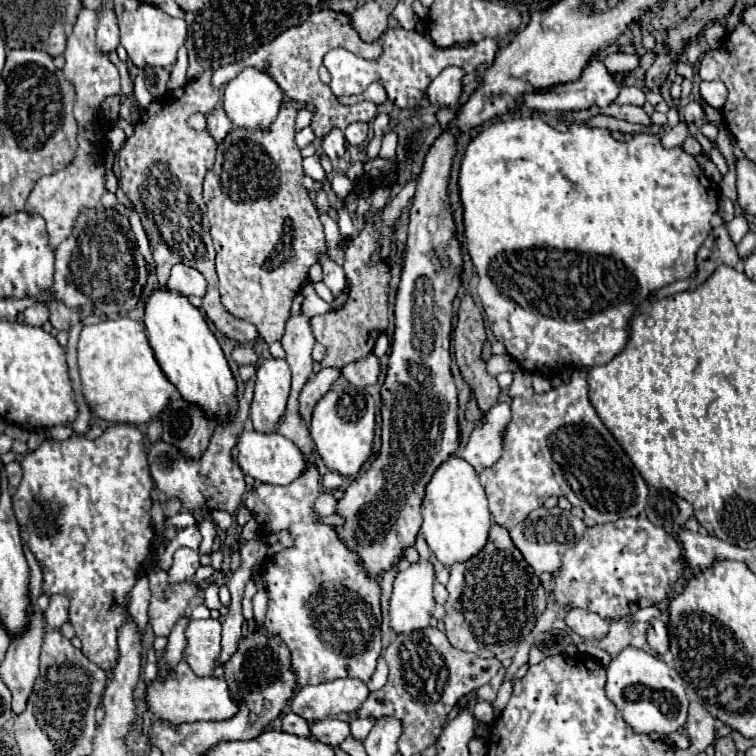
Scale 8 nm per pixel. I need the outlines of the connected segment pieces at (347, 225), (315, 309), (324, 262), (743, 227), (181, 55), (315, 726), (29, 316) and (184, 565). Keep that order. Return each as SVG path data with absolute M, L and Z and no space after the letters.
M341 205L341 207L337 209L337 217L339 217L339 231L341 231L341 235L343 235L345 239L351 239L351 235L353 235L353 221L351 221L345 205Z
M305 279L305 283L301 285L301 295L303 295L303 313L307 317L313 317L313 315L321 315L321 313L327 313L331 311L331 305L325 303L313 289L313 283L309 279Z
M319 253L319 265L323 267L323 283L331 289L333 295L339 295L345 289L343 267L329 253Z
M737 215L731 223L727 223L727 229L729 229L729 235L735 243L739 243L743 239L743 235L749 231L749 223L743 215Z
M183 45L180 47L177 53L176 63L170 73L170 79L167 83L168 91L173 91L186 84L187 68L188 68L188 53L186 47Z
M327 717L311 723L311 739L321 741L325 745L341 745L349 737L349 723Z
M37 301L37 303L33 303L31 307L25 309L23 317L25 317L25 323L27 323L27 325L41 327L45 321L49 321L49 305L47 305L47 301Z
M181 547L175 551L173 557L173 565L167 571L169 573L169 581L171 583L183 583L183 581L191 581L191 577L195 575L195 571L201 567L199 563L199 553L187 547Z

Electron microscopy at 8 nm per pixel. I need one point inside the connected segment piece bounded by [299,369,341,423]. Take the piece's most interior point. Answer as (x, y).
(317, 387)

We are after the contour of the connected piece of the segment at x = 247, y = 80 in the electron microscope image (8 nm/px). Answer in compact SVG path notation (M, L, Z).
M245 67L231 83L227 83L223 93L223 107L233 121L235 127L247 127L247 129L265 129L275 121L279 113L279 105L283 101L283 91L279 89L277 81L255 67Z

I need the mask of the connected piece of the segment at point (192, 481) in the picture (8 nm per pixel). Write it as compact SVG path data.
M249 379L245 383L245 393L237 401L237 411L231 415L229 425L219 425L219 429L215 429L215 433L211 435L209 447L201 459L185 459L181 451L177 451L173 445L163 441L149 447L149 453L147 453L149 471L157 489L161 489L165 495L179 497L189 511L223 509L223 511L235 513L241 503L241 497L245 493L245 481L243 481L243 471L231 457L231 449L235 447L235 441L239 439L239 433L243 431L243 423L249 415L249 407L253 401L253 387L255 387L253 381L255 379Z

